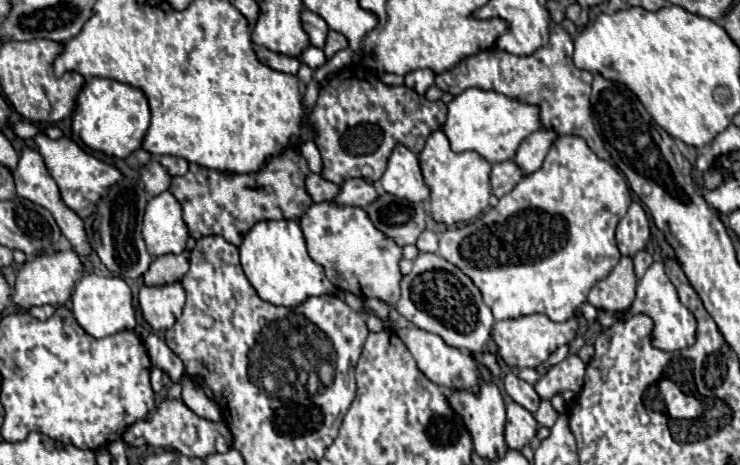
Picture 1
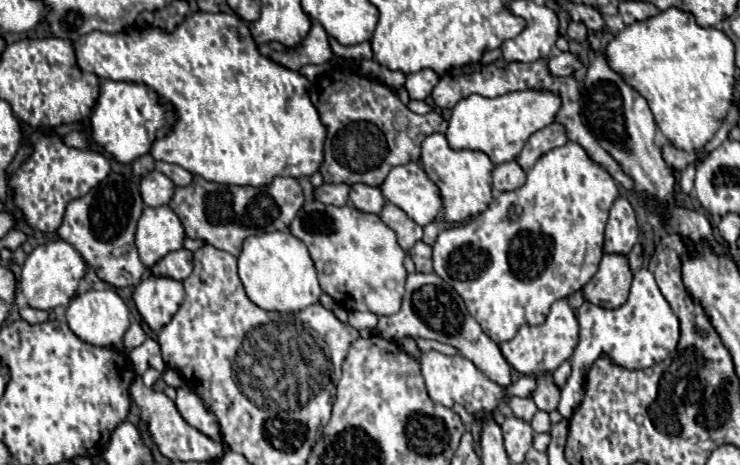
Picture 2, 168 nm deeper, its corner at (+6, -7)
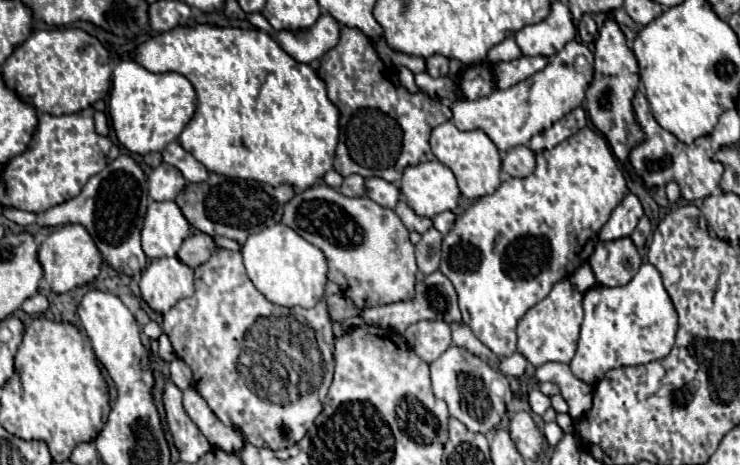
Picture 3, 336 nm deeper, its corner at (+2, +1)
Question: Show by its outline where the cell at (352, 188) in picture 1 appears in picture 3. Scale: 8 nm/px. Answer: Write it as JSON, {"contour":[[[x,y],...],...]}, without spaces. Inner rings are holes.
{"contour":[[[372,177],[372,179],[366,179],[366,195],[378,205],[394,209],[400,199],[400,189],[380,177]]]}

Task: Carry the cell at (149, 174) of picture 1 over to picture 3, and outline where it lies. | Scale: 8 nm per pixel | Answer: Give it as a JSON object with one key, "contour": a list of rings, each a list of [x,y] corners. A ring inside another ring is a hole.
{"contour":[[[160,163],[148,177],[148,191],[150,197],[156,201],[174,199],[186,185],[186,179],[180,171],[168,163]]]}

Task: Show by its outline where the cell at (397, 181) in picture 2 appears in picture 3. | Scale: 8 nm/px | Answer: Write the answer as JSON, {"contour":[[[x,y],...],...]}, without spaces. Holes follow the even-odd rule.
{"contour":[[[424,161],[404,169],[400,191],[420,217],[434,217],[456,207],[460,191],[454,173],[440,161]]]}

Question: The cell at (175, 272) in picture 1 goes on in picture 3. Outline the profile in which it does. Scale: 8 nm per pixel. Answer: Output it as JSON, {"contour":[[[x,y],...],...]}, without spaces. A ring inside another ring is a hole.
{"contour":[[[196,233],[196,235],[190,235],[188,239],[184,239],[180,251],[176,253],[176,257],[186,263],[188,267],[196,269],[198,265],[202,265],[210,255],[212,251],[216,249],[214,241],[210,235],[204,235],[204,233]]]}

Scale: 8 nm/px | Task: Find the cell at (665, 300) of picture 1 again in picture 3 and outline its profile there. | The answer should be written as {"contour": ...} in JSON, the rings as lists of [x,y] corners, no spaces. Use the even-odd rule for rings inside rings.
{"contour":[[[644,263],[636,277],[624,287],[592,287],[584,295],[584,321],[578,349],[570,361],[574,377],[596,385],[606,371],[620,365],[644,365],[666,357],[674,347],[678,315],[662,285],[662,277],[650,263]]]}

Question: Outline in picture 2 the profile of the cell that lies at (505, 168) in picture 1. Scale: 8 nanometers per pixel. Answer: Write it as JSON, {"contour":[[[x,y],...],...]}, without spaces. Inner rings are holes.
{"contour":[[[516,161],[496,165],[492,171],[492,185],[496,191],[518,189],[524,181],[526,181],[526,173]]]}

